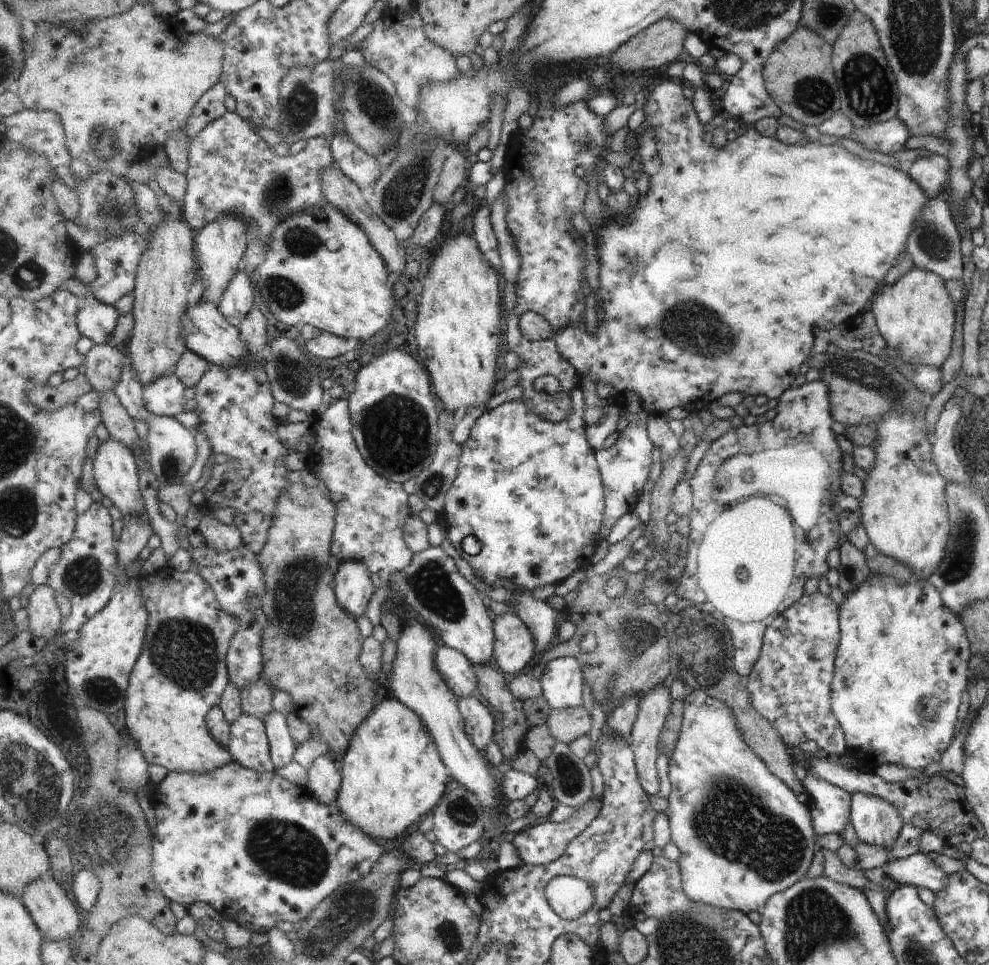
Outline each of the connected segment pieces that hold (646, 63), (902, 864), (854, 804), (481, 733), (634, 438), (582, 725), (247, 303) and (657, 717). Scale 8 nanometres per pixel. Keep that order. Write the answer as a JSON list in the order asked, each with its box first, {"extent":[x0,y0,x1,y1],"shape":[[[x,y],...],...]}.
[{"extent":[611,20,689,77],"shape":[[[660,20],[616,50],[611,55],[612,63],[618,65],[619,70],[625,72],[628,77],[635,70],[651,70],[665,64],[671,65],[679,58],[679,54],[683,54],[685,40],[689,34],[689,30],[677,20]]]},{"extent":[881,852,947,892],"shape":[[[917,852],[906,856],[889,860],[881,866],[888,882],[892,886],[911,885],[927,888],[929,892],[937,892],[945,888],[947,876],[941,868],[937,868],[931,859],[924,853]]]},{"extent":[849,794,903,846],"shape":[[[850,794],[849,821],[860,843],[893,846],[903,824],[893,806],[871,794]]]},{"extent":[460,696,496,752],"shape":[[[480,696],[460,698],[460,711],[464,715],[465,730],[473,744],[484,752],[496,733],[496,720],[487,710],[487,703]]]},{"extent":[596,423,655,538],"shape":[[[625,423],[614,444],[608,449],[601,449],[596,453],[597,460],[600,463],[602,478],[607,488],[605,491],[606,509],[604,521],[601,525],[601,536],[603,538],[609,536],[609,532],[617,524],[617,520],[621,520],[627,512],[634,512],[643,486],[650,478],[649,474],[651,474],[653,465],[651,454],[653,454],[655,445],[649,438],[647,428],[648,423]]]},{"extent":[549,708,591,744],"shape":[[[579,708],[553,709],[549,718],[551,736],[557,743],[571,744],[591,732],[591,714]]]},{"extent":[217,271,257,328],"shape":[[[240,271],[229,283],[228,290],[225,290],[223,298],[217,304],[220,311],[240,328],[243,320],[247,318],[247,314],[253,310],[255,306],[255,293],[257,288],[255,282],[251,282],[251,278],[247,276],[247,272]]]},{"extent":[630,683,673,798],"shape":[[[667,683],[655,686],[653,690],[642,694],[639,714],[633,727],[632,739],[630,745],[636,752],[637,770],[640,775],[641,786],[644,787],[648,795],[657,798],[657,794],[661,792],[661,782],[659,782],[659,770],[657,770],[657,758],[660,755],[661,731],[665,728],[668,716],[671,714],[673,698],[669,693]]]}]

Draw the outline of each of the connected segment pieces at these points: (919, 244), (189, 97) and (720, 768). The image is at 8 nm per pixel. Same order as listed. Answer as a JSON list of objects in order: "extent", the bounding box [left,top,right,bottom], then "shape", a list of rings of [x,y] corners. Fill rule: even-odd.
[{"extent":[905,197,961,281],"shape":[[[942,197],[929,198],[927,204],[919,210],[919,216],[913,220],[913,230],[905,242],[906,252],[915,267],[923,272],[931,272],[942,281],[961,279],[961,246],[960,235],[957,233],[948,204]]]},{"extent":[16,2,225,179],"shape":[[[151,2],[149,4],[137,3],[129,12],[125,12],[125,14],[112,16],[111,18],[106,17],[102,20],[89,20],[85,28],[85,23],[78,21],[79,24],[82,24],[79,30],[74,30],[70,21],[60,22],[52,18],[46,21],[39,21],[37,23],[37,35],[33,40],[34,52],[27,57],[25,70],[23,70],[21,78],[19,78],[16,93],[23,101],[27,110],[55,111],[62,116],[63,130],[67,137],[67,146],[69,147],[72,158],[83,160],[85,164],[89,165],[92,171],[111,170],[111,172],[115,172],[117,176],[123,176],[123,178],[127,179],[129,176],[129,166],[131,166],[131,164],[147,161],[155,154],[158,147],[164,146],[171,136],[177,135],[179,132],[186,132],[189,118],[193,116],[193,112],[195,112],[200,98],[203,98],[205,94],[220,81],[221,74],[224,72],[225,42],[219,40],[219,37],[198,34],[198,32],[187,32],[185,17],[186,15],[181,14],[170,18],[163,18],[163,16],[159,16],[159,14],[155,12],[155,6],[153,6]],[[97,128],[105,128],[105,130],[117,134],[117,138],[121,140],[121,142],[119,142],[119,146],[121,146],[121,154],[119,154],[119,156],[115,156],[115,158],[111,158],[111,160],[99,160],[99,158],[97,158],[97,150],[95,150],[95,146],[93,146],[93,132],[95,132]]]},{"extent":[667,690,816,914],"shape":[[[688,690],[684,701],[684,717],[679,735],[679,742],[673,754],[669,757],[668,763],[668,777],[671,782],[671,790],[668,795],[667,815],[669,819],[669,840],[678,848],[680,855],[677,862],[681,865],[682,873],[684,874],[684,890],[689,898],[695,902],[707,904],[707,906],[717,906],[727,910],[735,909],[745,914],[753,912],[764,906],[765,900],[772,894],[781,892],[789,886],[793,886],[797,880],[804,878],[804,874],[811,862],[811,857],[816,844],[816,834],[813,830],[813,823],[809,816],[809,811],[806,805],[801,802],[801,797],[794,794],[794,792],[773,776],[767,766],[763,764],[760,758],[753,754],[753,750],[747,746],[739,736],[739,730],[735,726],[733,714],[727,708],[727,704],[715,700],[708,694],[700,690]]]}]

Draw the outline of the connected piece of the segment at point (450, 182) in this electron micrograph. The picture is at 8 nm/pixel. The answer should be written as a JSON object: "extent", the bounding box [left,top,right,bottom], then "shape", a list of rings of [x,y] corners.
{"extent":[433,149,471,206],"shape":[[[455,149],[445,161],[439,184],[435,188],[433,200],[437,204],[451,206],[451,196],[464,188],[469,181],[471,166],[467,158],[461,154],[460,149]]]}

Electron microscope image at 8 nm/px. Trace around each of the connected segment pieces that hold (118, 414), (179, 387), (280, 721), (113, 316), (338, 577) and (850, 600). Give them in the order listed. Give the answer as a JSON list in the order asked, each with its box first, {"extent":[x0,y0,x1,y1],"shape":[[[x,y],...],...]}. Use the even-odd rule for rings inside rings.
[{"extent":[101,390,145,450],"shape":[[[115,390],[101,394],[101,410],[103,423],[110,437],[121,440],[131,450],[143,448],[145,440],[141,440],[135,430],[135,419],[129,416],[129,412],[121,404]]]},{"extent":[143,373,191,417],"shape":[[[175,373],[161,376],[151,384],[145,384],[143,396],[147,410],[160,417],[179,416],[191,407],[185,387]]]},{"extent":[265,710,295,768],"shape":[[[274,710],[265,716],[265,730],[270,742],[272,759],[276,768],[285,768],[293,762],[295,756],[295,742],[287,724],[287,715],[279,710]]]},{"extent":[77,296,120,345],"shape":[[[91,296],[77,312],[79,332],[90,338],[95,345],[105,345],[105,342],[111,340],[120,316],[116,306],[103,304]]]},{"extent":[334,560,375,618],"shape":[[[345,560],[340,562],[334,575],[337,600],[353,618],[361,618],[367,612],[369,600],[375,594],[375,584],[367,564]]]},{"extent":[829,574,971,773],"shape":[[[869,574],[867,580],[861,582],[855,590],[843,594],[842,602],[838,606],[838,627],[840,636],[834,658],[834,670],[830,682],[829,700],[831,712],[843,732],[846,752],[849,754],[849,758],[858,762],[860,767],[865,771],[873,772],[881,764],[897,764],[897,766],[905,766],[905,768],[911,768],[911,770],[918,770],[923,773],[923,770],[929,764],[935,764],[935,762],[939,761],[941,754],[943,754],[943,751],[949,746],[951,738],[953,738],[953,729],[958,727],[958,723],[962,717],[963,708],[959,702],[961,702],[961,692],[966,690],[967,687],[967,662],[969,662],[971,651],[959,617],[951,614],[943,606],[937,590],[927,582],[927,578],[920,578],[915,582],[909,582],[909,584],[907,582],[901,582],[899,584],[891,576]],[[925,698],[935,698],[939,702],[937,712],[935,712],[935,718],[919,716],[919,713],[916,711],[919,702],[925,700]]]}]

